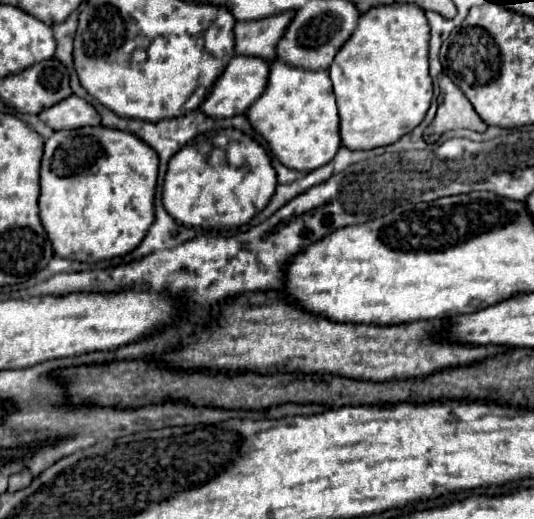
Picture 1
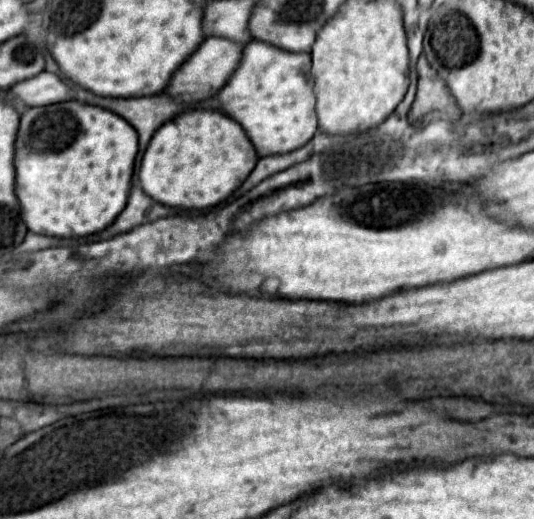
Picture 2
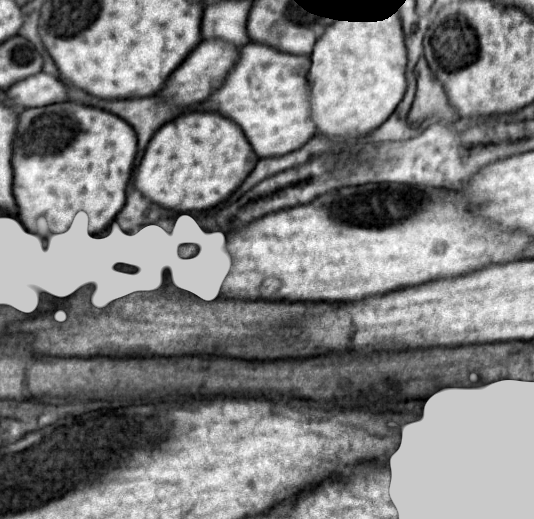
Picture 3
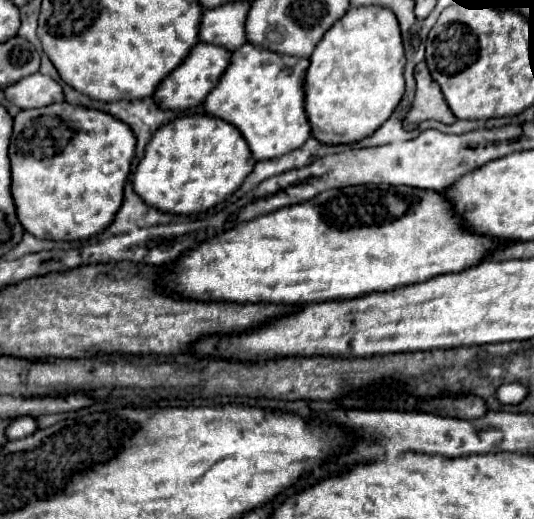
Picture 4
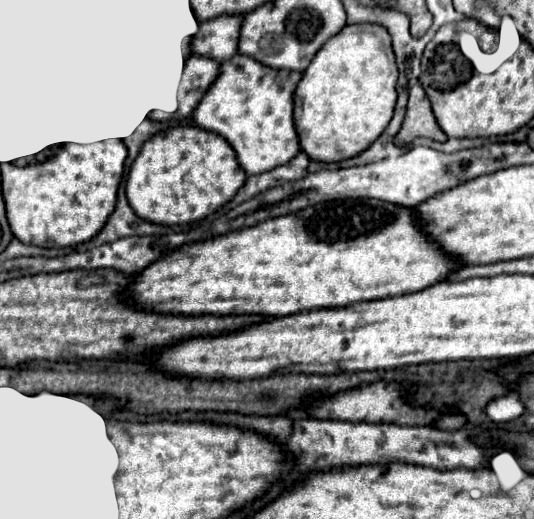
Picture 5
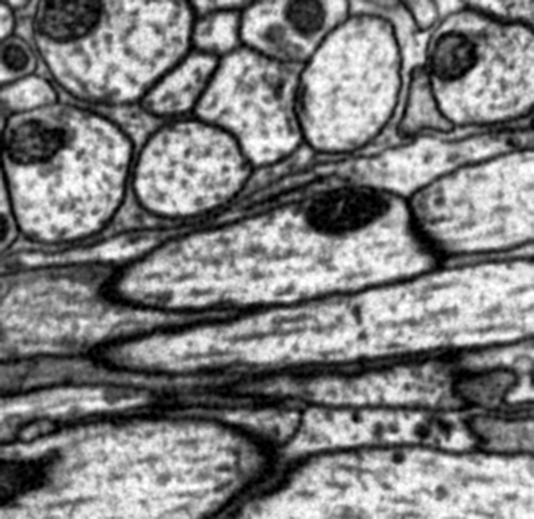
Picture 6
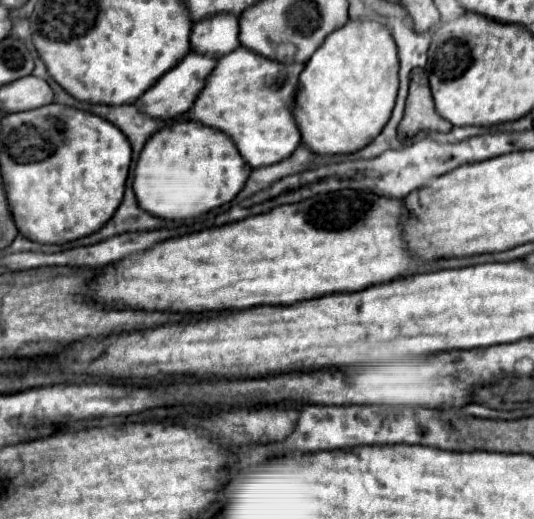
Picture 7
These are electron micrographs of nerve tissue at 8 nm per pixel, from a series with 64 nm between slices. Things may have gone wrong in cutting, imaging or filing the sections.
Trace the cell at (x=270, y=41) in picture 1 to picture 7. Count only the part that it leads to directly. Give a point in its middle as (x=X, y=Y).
(x=216, y=37)

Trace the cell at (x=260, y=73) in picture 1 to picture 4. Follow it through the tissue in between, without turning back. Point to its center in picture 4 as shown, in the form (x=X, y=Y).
(x=186, y=88)

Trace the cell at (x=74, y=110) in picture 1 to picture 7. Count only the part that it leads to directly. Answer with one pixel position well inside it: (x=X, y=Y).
(x=20, y=96)

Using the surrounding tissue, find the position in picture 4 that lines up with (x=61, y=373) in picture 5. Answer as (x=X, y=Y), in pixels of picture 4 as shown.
(x=73, y=367)

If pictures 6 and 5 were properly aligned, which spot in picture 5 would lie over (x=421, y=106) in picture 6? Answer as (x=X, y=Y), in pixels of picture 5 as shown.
(x=415, y=120)

